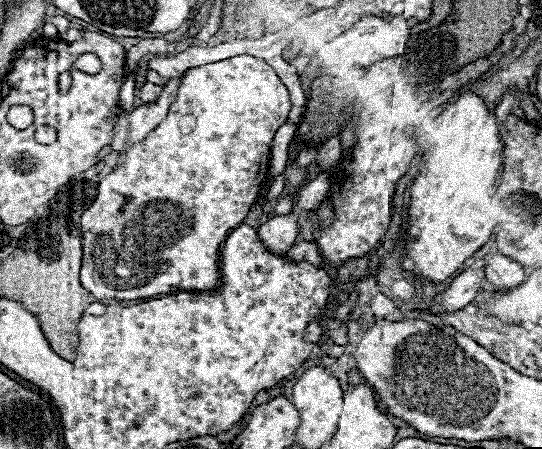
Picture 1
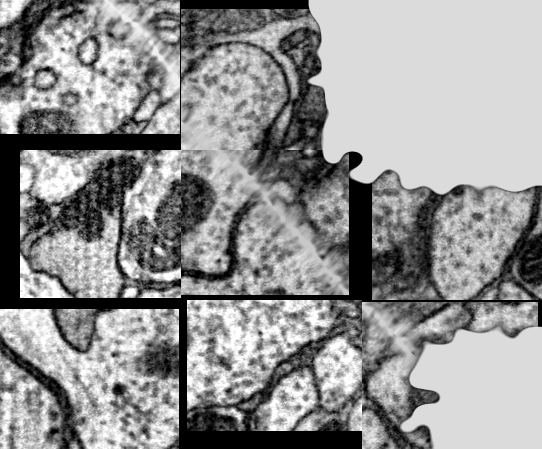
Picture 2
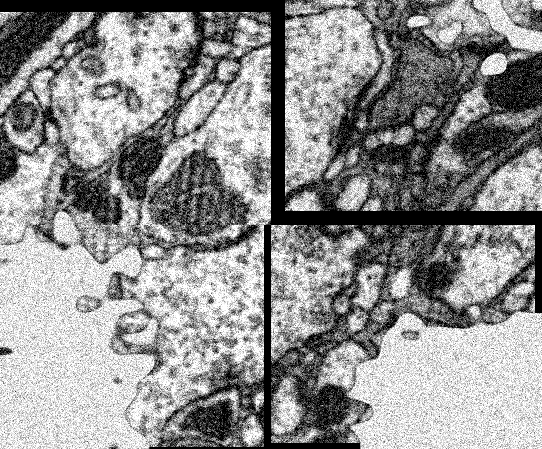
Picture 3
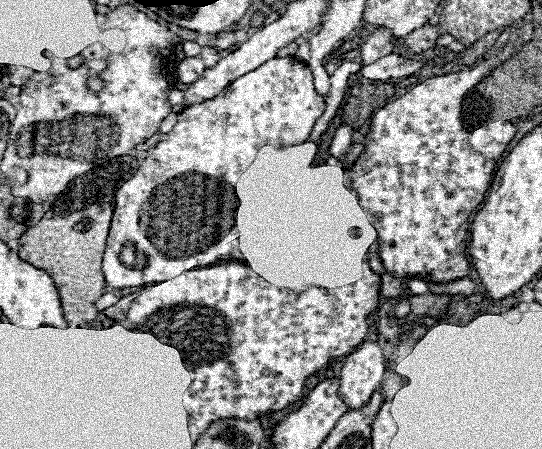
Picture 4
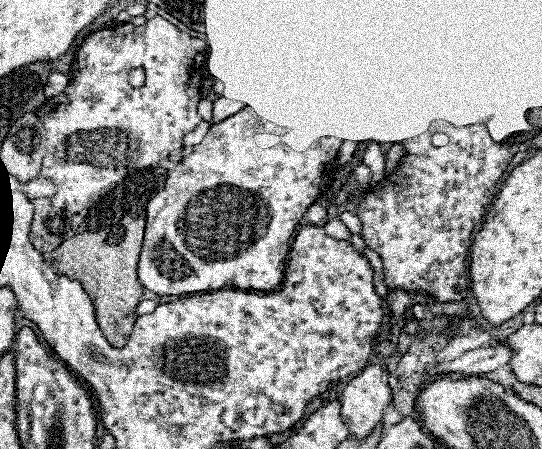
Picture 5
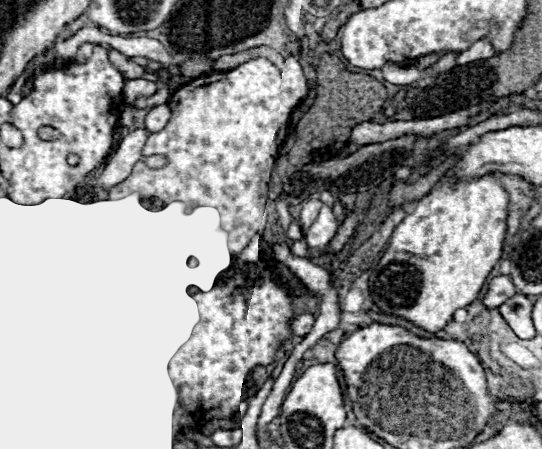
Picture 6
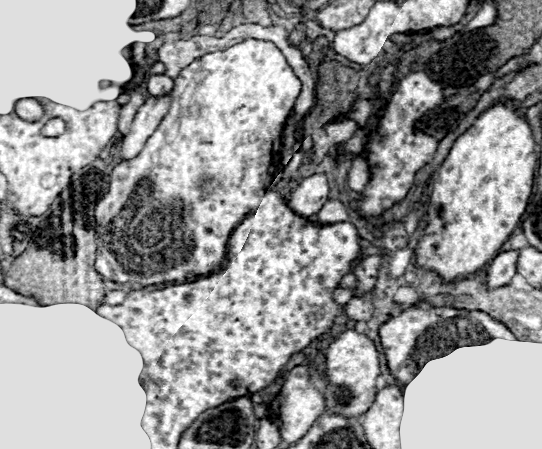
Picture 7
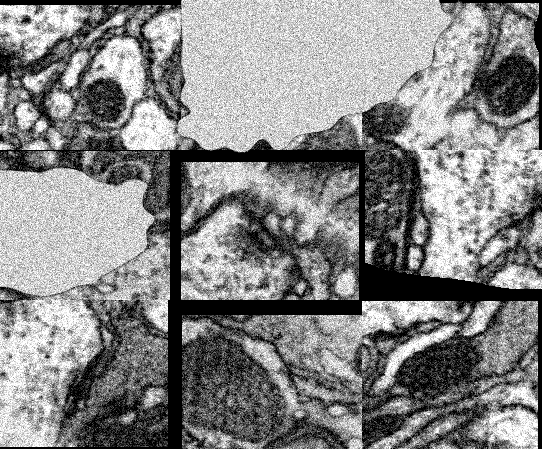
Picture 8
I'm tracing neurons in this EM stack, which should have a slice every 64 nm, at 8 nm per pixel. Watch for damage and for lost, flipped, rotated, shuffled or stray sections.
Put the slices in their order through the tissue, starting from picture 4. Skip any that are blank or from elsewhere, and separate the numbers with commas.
4, 5, 2, 1, 7, 3, 8, 6

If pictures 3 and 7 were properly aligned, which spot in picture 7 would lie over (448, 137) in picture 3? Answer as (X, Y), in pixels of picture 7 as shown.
(396, 129)

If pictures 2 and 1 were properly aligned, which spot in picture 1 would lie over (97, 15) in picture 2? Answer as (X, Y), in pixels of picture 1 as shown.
(68, 51)

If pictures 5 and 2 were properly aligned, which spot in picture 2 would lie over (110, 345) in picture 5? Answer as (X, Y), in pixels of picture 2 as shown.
(70, 346)

